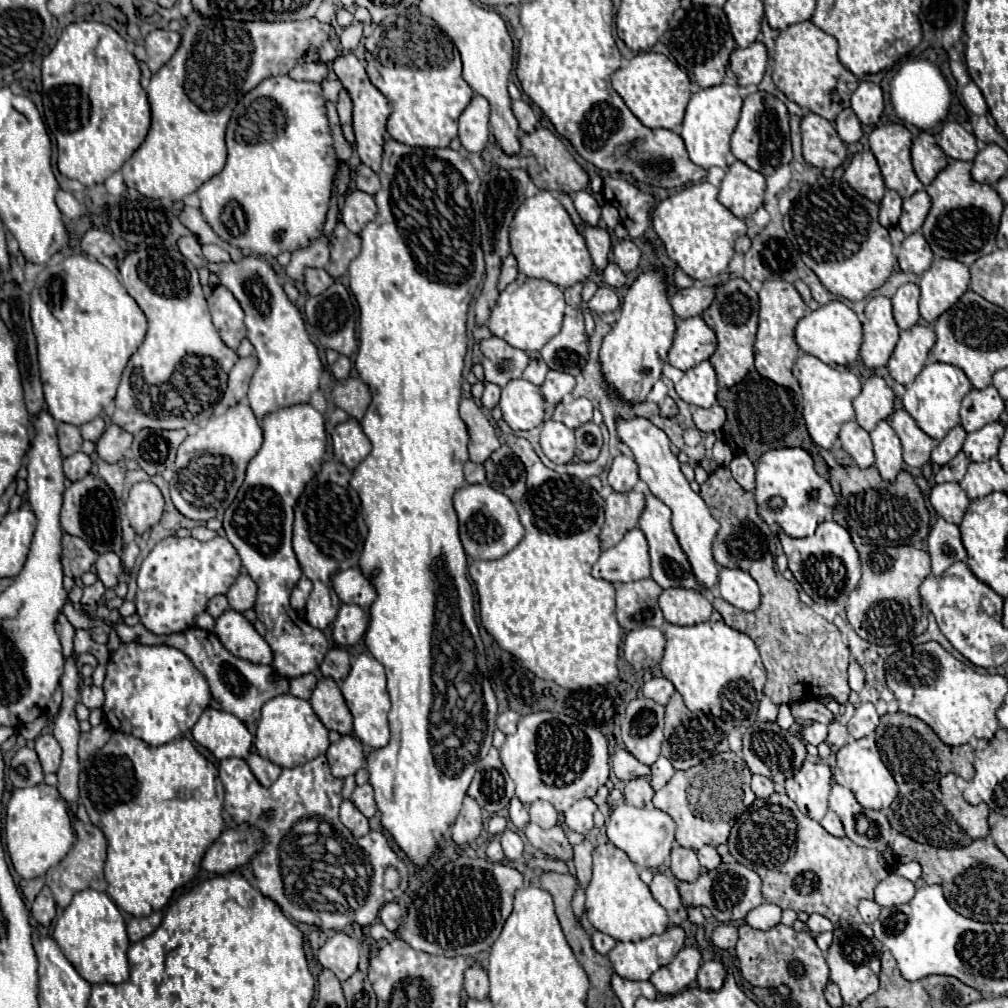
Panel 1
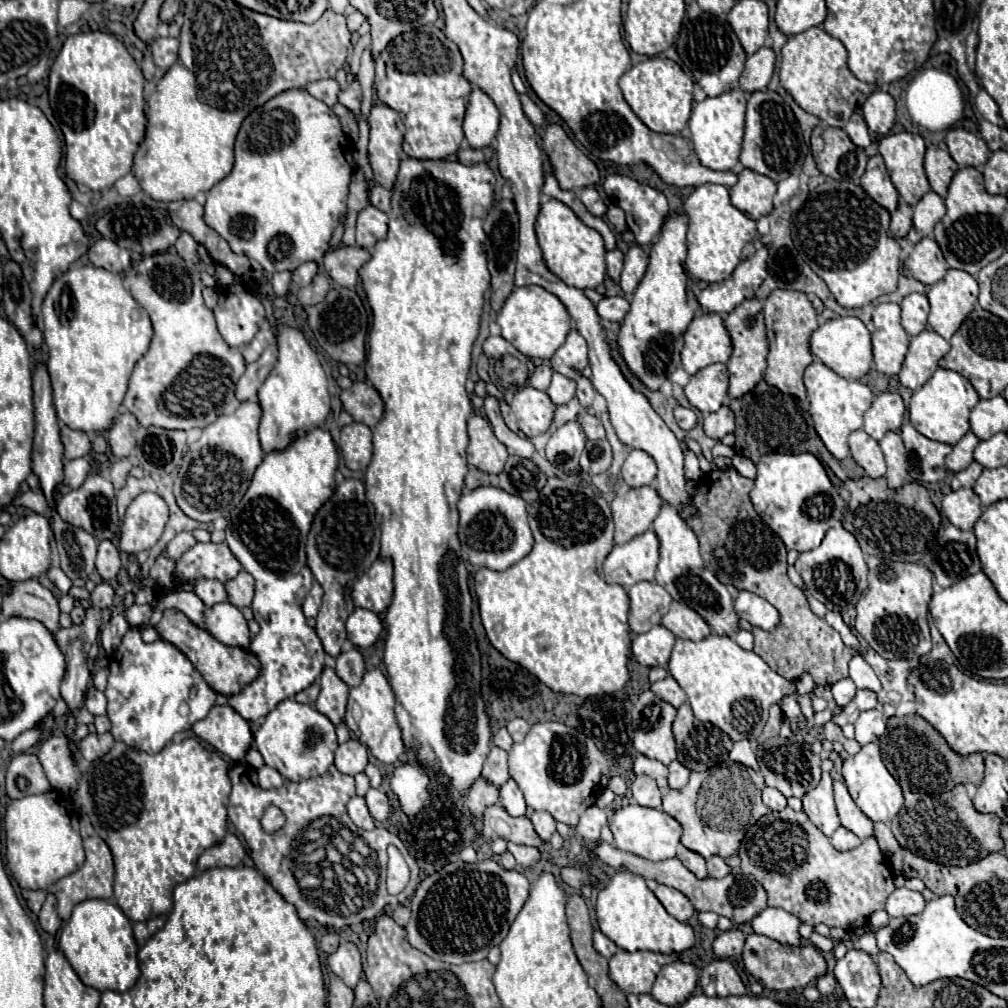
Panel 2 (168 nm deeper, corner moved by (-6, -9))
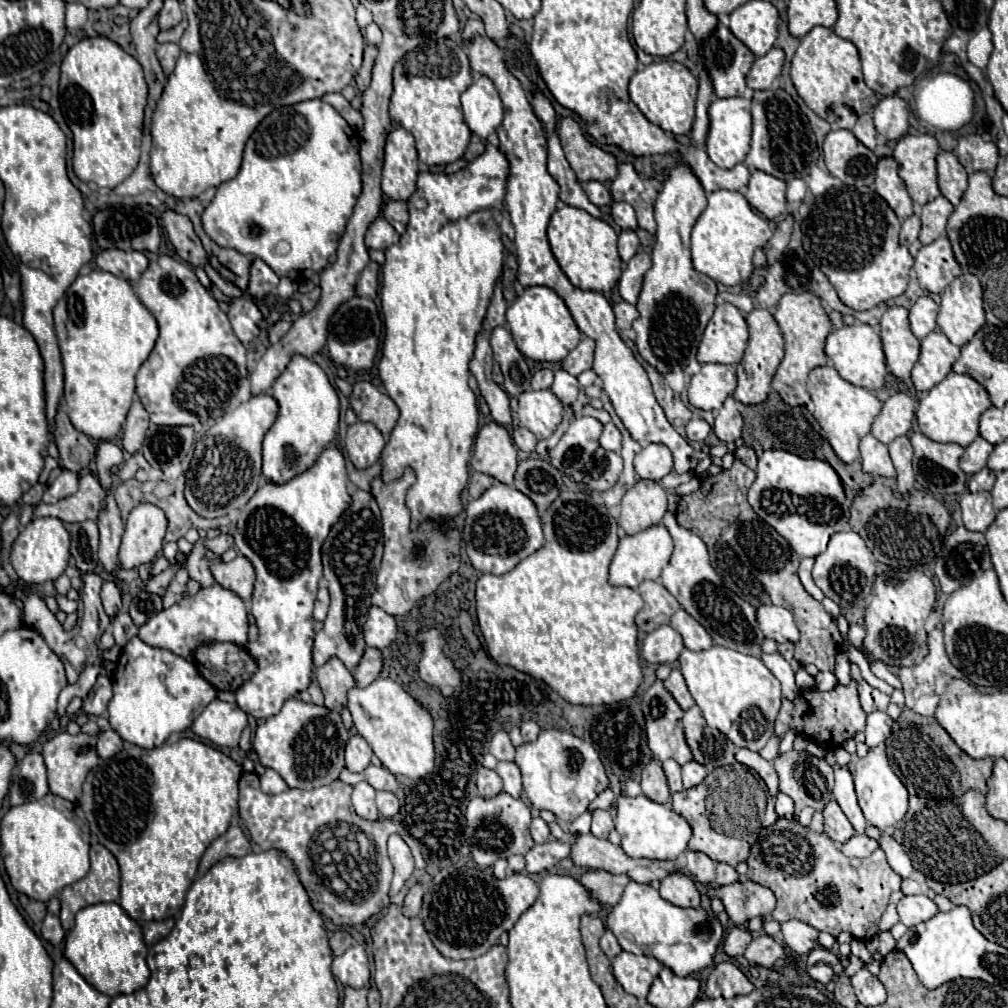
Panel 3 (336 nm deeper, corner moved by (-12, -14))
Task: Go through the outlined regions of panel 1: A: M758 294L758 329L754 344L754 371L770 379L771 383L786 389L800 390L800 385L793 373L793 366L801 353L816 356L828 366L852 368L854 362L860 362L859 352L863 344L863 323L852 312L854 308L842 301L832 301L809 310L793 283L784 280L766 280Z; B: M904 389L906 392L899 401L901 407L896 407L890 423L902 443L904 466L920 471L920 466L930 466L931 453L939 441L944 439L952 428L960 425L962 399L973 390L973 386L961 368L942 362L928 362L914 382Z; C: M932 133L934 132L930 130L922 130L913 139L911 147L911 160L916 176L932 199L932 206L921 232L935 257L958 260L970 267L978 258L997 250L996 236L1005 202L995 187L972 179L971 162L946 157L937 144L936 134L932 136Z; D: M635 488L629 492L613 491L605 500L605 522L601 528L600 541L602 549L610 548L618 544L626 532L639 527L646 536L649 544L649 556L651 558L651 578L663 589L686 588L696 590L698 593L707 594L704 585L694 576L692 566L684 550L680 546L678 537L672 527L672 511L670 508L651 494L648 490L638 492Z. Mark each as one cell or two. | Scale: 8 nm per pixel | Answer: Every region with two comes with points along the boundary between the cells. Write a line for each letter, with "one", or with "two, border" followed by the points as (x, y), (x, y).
A: two, border (808, 309), (794, 328), (795, 343), (802, 351)
B: two, border (901, 406), (926, 433), (938, 441)
C: two, border (949, 159), (933, 180), (925, 187)
D: two, border (645, 492), (645, 504), (639, 515), (638, 525)

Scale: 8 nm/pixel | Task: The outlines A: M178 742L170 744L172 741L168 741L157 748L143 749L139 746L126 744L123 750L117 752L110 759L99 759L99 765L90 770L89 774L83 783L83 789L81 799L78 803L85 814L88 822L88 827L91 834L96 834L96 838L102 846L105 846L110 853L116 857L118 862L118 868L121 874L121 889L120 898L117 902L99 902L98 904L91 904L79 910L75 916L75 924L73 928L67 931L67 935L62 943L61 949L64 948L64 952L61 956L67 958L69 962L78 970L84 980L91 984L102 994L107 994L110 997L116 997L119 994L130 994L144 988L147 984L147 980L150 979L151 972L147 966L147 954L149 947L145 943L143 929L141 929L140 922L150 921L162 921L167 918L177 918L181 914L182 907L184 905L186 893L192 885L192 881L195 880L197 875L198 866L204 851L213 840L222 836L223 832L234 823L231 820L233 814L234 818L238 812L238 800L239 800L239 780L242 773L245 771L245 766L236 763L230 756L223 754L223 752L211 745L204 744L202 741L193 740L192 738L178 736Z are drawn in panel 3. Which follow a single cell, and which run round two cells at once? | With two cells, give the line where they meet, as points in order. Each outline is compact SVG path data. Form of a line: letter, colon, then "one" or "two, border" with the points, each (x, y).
A: two, border (117, 901), (133, 919), (139, 922)

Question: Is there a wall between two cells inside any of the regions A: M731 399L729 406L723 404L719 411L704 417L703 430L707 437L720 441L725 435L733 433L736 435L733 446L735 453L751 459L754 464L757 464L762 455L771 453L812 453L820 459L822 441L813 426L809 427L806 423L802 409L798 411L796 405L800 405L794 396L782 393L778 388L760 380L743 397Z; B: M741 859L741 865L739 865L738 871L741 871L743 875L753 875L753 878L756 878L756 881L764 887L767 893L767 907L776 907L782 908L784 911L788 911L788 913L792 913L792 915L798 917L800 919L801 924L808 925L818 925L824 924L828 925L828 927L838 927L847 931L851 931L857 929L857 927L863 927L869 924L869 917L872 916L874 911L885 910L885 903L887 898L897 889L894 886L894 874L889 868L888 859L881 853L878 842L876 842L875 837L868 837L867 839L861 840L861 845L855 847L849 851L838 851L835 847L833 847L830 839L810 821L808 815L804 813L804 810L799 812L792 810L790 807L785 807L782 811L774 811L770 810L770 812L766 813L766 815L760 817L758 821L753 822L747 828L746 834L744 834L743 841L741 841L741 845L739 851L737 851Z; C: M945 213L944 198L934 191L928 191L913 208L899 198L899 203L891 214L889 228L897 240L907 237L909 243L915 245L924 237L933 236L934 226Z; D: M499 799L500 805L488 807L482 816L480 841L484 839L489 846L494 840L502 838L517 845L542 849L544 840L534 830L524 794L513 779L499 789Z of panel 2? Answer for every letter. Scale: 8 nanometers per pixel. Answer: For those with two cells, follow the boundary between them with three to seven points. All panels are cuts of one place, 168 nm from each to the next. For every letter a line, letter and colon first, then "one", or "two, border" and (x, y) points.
A: two, border (729, 406), (734, 416), (733, 432)
B: one
C: two, border (913, 208), (911, 226), (906, 233), (907, 236)
D: two, border (500, 804), (510, 815), (527, 815)

